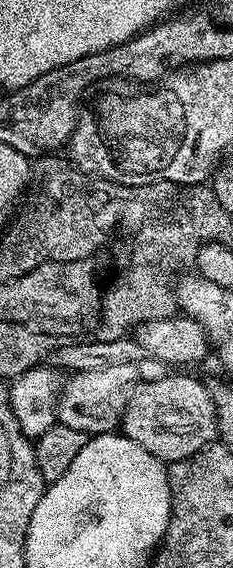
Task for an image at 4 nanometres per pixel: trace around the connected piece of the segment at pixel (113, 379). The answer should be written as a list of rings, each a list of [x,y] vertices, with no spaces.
[[[108,365],[95,371],[73,372],[63,382],[62,393],[58,397],[57,422],[68,425],[68,429],[80,429],[80,433],[88,437],[117,432],[130,392],[138,382],[136,365]]]

